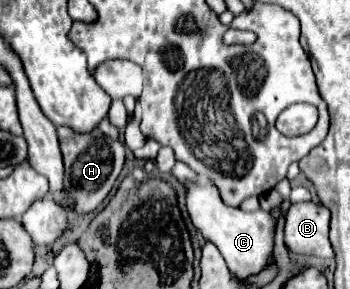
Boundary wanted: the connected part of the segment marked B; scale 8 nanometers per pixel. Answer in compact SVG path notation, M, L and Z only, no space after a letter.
M314 201L292 203L284 223L284 243L298 255L332 259L334 251L328 241L330 211Z

